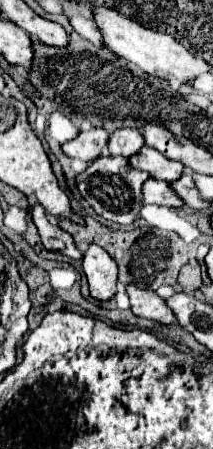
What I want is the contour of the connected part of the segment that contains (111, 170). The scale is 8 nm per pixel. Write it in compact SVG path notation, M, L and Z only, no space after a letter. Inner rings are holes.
M101 155L97 157L83 173L75 177L77 189L81 197L93 207L97 215L101 215L107 221L127 225L137 219L139 207L141 207L141 185L147 181L149 175L137 169L131 169L127 165L125 157L111 157L111 155Z

